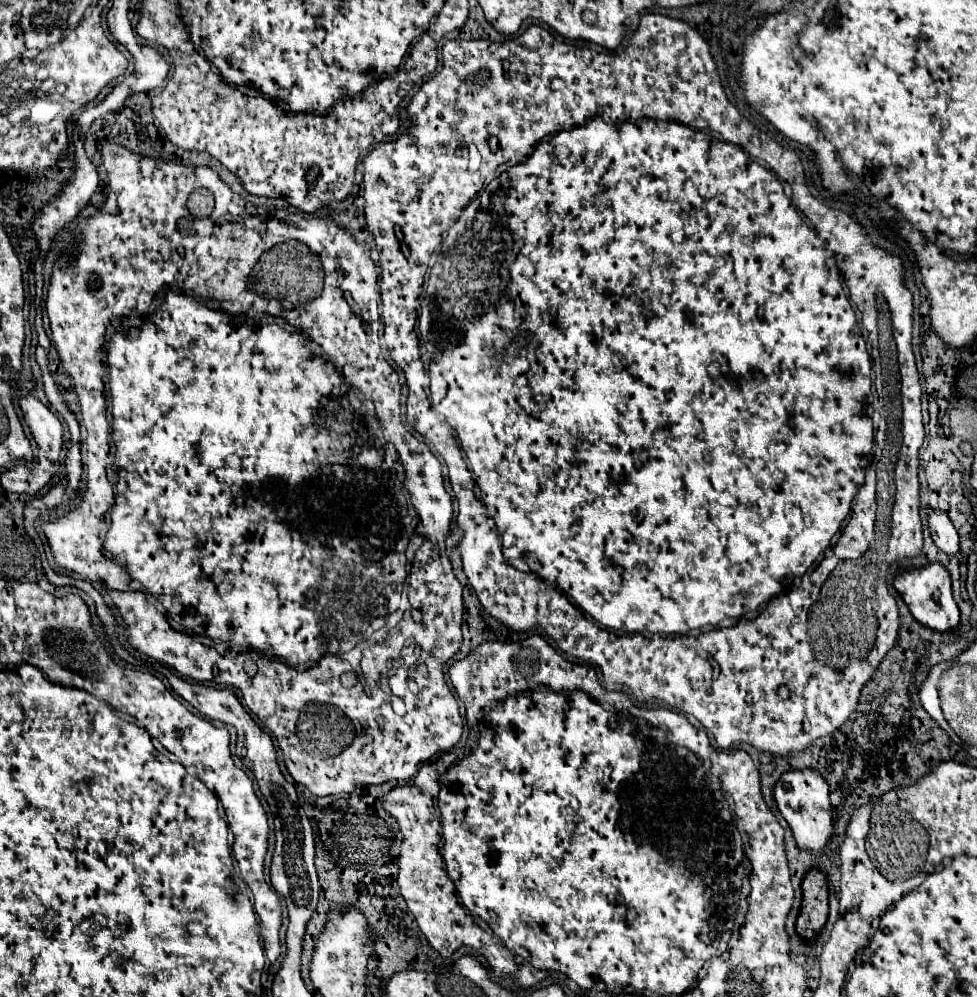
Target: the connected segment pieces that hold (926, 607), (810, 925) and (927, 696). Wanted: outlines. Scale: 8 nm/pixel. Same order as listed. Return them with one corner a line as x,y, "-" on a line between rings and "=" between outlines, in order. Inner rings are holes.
926,564
922,568
916,570
908,570
908,572
898,572
894,578
894,588
898,590
898,594
902,596
902,600
906,602
906,606
910,608
912,616
932,628
932,630
954,630
960,622
960,612
958,606
952,598
952,584
950,584
950,572
942,566
942,564
=
808,870
802,880
802,908
796,922
798,934
812,942
828,918
828,880
822,870
=
940,662
940,664
932,666
930,674
926,676
926,680
924,680
922,686
920,686
918,696
920,696
920,702
922,702
924,710
936,720
936,724
938,724
942,730
946,730
946,732
950,734
950,726
948,726
948,722
944,720
944,714
942,714
942,708
940,708
940,700
938,700
938,694
936,694
936,682
938,682
940,674
944,672
944,668
946,668
946,662

